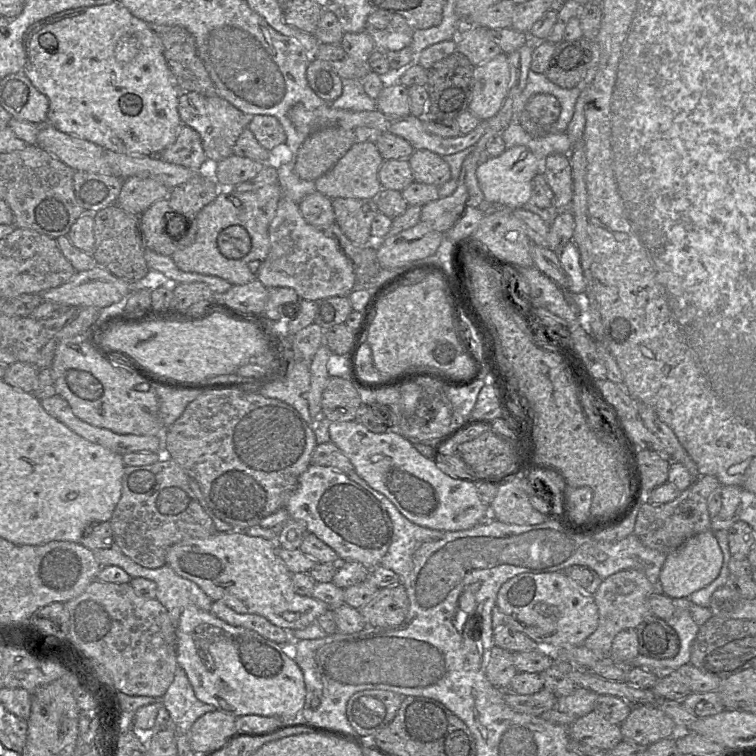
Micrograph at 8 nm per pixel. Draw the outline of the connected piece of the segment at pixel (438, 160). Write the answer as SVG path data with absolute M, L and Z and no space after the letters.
M414 150L409 157L414 181L440 187L451 179L451 170L445 159L432 151Z

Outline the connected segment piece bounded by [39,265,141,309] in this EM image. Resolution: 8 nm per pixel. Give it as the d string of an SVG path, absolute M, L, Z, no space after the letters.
M96 265L89 270L76 271L68 282L39 294L44 301L103 309L118 303L122 298L128 298L136 286L141 285L130 284Z

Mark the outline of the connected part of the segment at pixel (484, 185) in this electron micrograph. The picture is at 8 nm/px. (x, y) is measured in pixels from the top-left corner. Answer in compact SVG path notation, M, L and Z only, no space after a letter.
M515 146L506 149L499 156L490 157L480 163L476 169L476 177L486 204L516 209L530 202L532 179L540 171L542 171L542 160L527 147Z

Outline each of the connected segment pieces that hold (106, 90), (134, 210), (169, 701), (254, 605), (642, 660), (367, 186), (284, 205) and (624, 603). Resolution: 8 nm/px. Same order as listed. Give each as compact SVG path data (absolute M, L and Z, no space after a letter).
M120 2L67 9L34 25L28 39L24 73L32 84L49 99L47 113L47 122L49 124L59 131L93 142L105 150L130 156L158 156L176 141L179 130L183 125L179 115L181 91L165 59L161 39L150 24L135 17Z
M148 178L123 179L117 205L134 215L141 215L155 202L168 199L171 189Z
M179 666L161 703L170 715L172 726L180 733L187 733L202 715L216 711L213 705L197 699L185 671Z
M217 532L206 538L172 545L166 564L178 575L197 584L212 601L220 601L240 614L258 614L287 631L304 629L330 607L293 590L292 573L276 553L275 541L244 533Z
M674 598L675 613L669 620L664 620L678 634L680 639L680 650L673 658L655 659L638 654L630 661L631 666L639 666L648 670L659 668L670 668L677 670L682 665L690 663L692 643L696 638L700 626L695 623L690 614L691 602L687 598Z
M356 142L326 174L315 180L316 191L330 199L368 198L375 199L382 187L378 172L383 163L377 146L372 142Z
M281 197L270 224L269 237L270 251L257 277L266 288L289 287L297 292L300 299L316 301L348 296L357 287L351 263L331 238L303 218L299 204Z
M623 570L607 577L593 595L599 614L598 627L584 640L583 645L597 655L610 656L613 639L619 632L636 628L645 618L653 615L650 597L657 590L657 586L638 570Z

